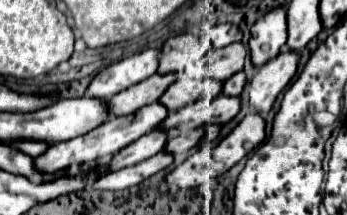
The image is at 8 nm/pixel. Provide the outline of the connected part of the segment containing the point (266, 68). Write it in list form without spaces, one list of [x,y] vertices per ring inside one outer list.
[[[284,48],[276,58],[262,64],[256,76],[250,80],[250,104],[260,114],[266,114],[276,102],[278,94],[288,86],[292,76],[296,74],[300,62],[300,52]]]

